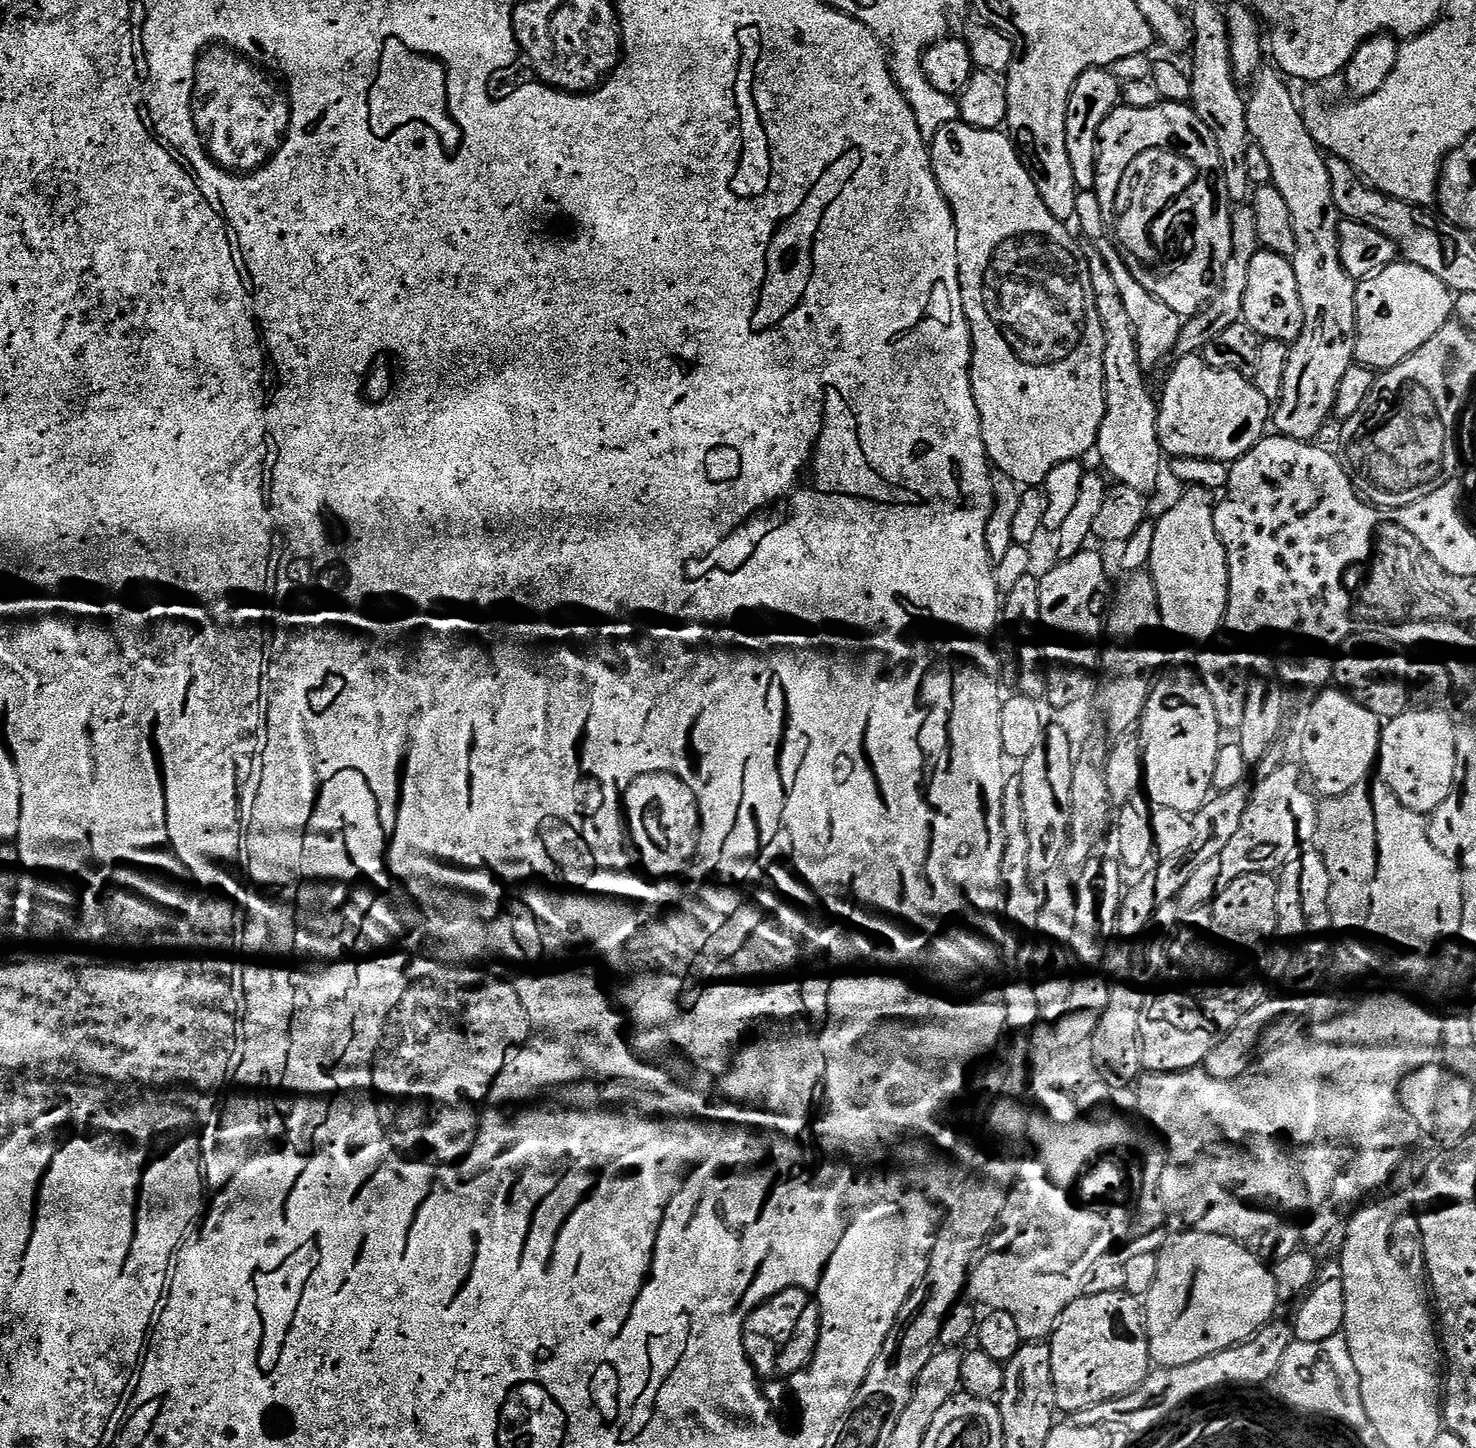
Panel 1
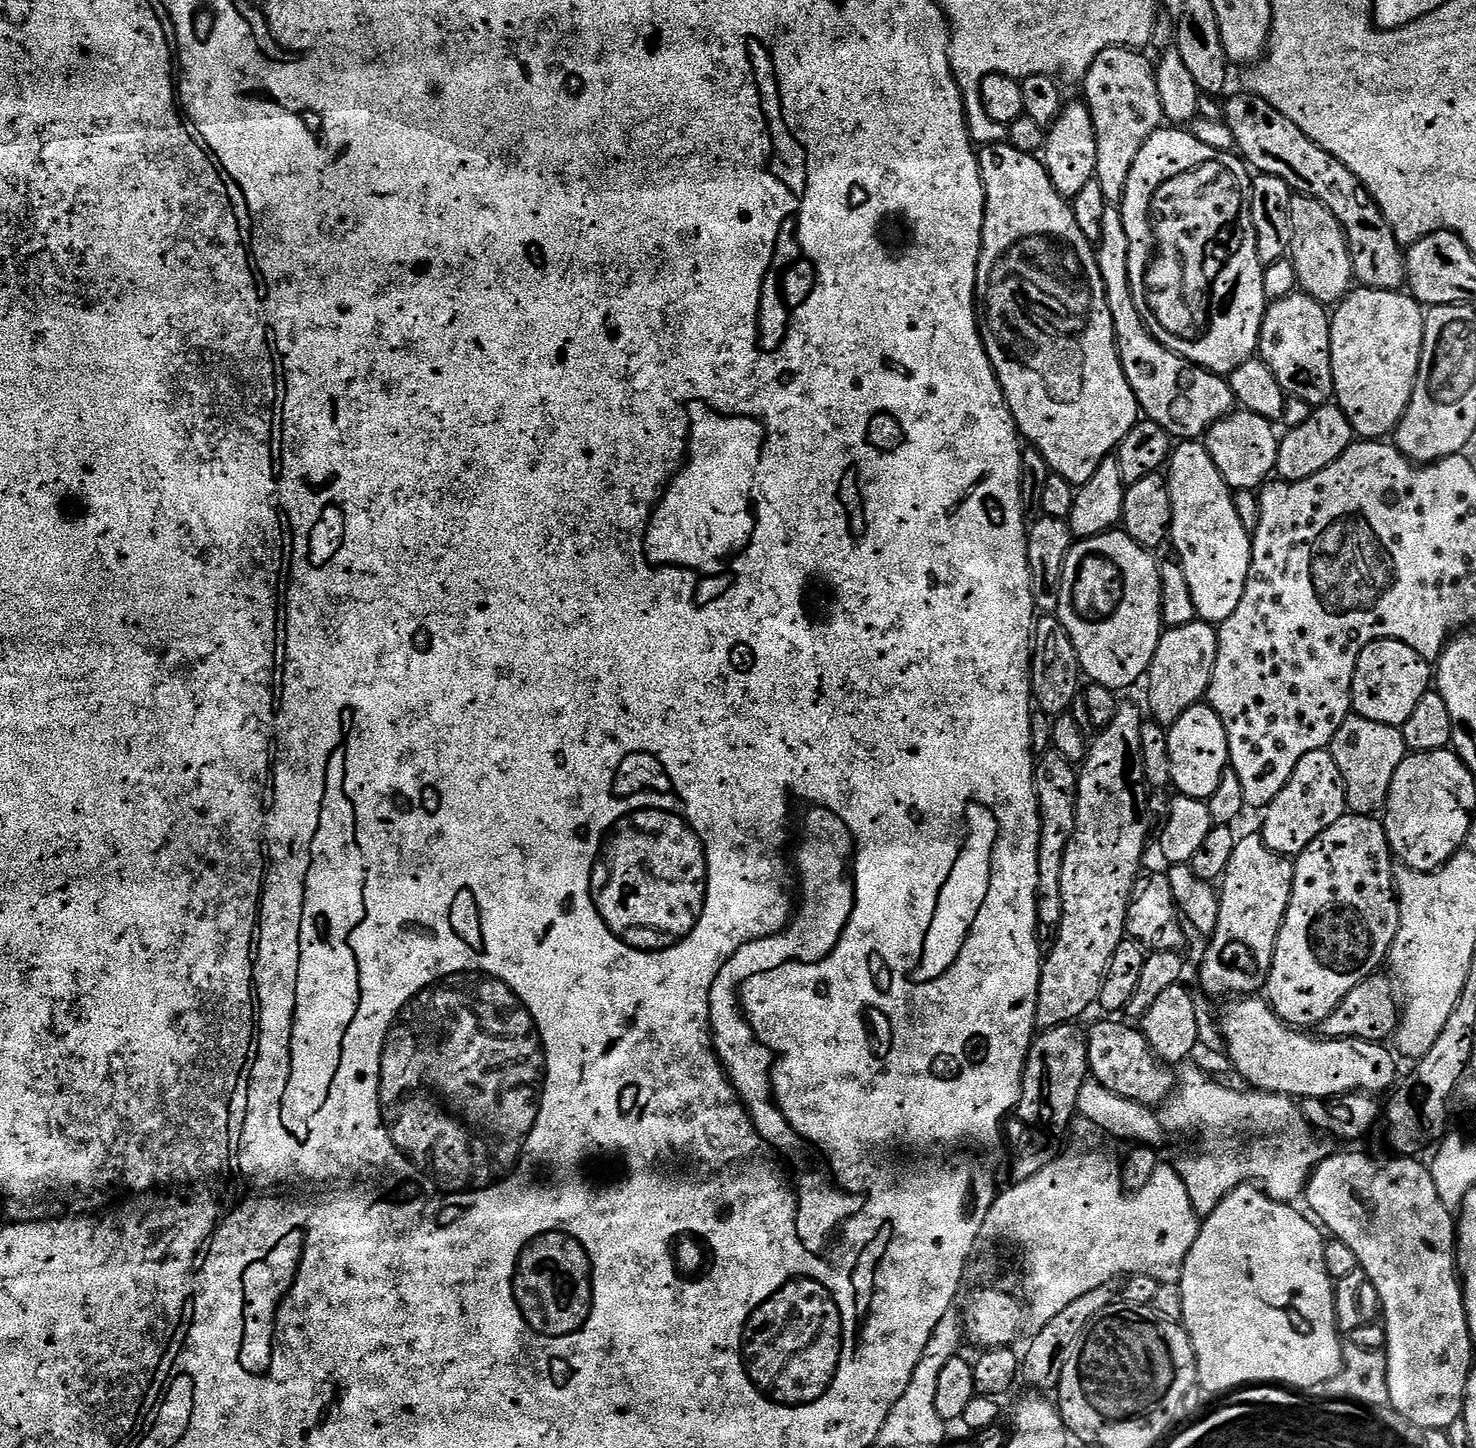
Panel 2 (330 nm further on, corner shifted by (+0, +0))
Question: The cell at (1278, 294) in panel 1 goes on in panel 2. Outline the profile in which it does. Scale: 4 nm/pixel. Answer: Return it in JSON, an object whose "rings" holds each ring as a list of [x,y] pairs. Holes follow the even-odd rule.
{"rings":[[[1302,290],[1291,292],[1286,298],[1274,300],[1264,310],[1264,321],[1260,331],[1259,359],[1274,370],[1274,378],[1278,378],[1278,386],[1293,400],[1301,400],[1311,406],[1329,403],[1333,399],[1332,387],[1332,321],[1325,305]]]}

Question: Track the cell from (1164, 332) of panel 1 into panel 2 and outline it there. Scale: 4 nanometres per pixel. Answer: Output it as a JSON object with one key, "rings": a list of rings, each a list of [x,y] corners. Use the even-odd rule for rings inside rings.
{"rings":[[[1108,206],[1102,218],[1101,238],[1096,252],[1096,261],[1102,274],[1110,314],[1114,318],[1116,348],[1120,351],[1122,370],[1130,382],[1145,417],[1167,430],[1177,441],[1199,441],[1208,429],[1229,412],[1234,401],[1227,379],[1199,368],[1189,360],[1172,352],[1152,336],[1152,331],[1142,322],[1138,306],[1134,306],[1130,270],[1128,269],[1128,239],[1122,226],[1120,209]]]}

